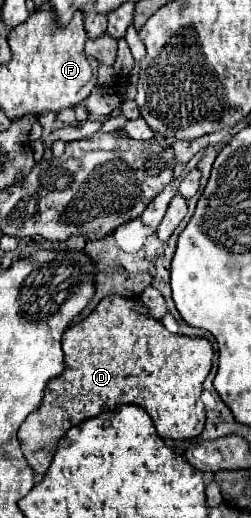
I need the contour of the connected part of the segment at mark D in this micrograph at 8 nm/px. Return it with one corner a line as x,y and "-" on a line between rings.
112,295
104,297
86,319
70,325
64,331
62,347
64,347
62,375
58,375
58,379
52,379
50,385
46,385
40,407
34,413
30,413
28,419
18,429
18,441
34,473
38,475
46,473
60,437
72,425
96,417
106,407
116,407
124,403
134,403
144,407
152,417
158,435
164,439
192,439
202,433
206,413
200,401
200,393
202,393
202,383
212,369
212,355
214,355
208,339
174,335
160,321
148,317
146,311
138,311
132,299

